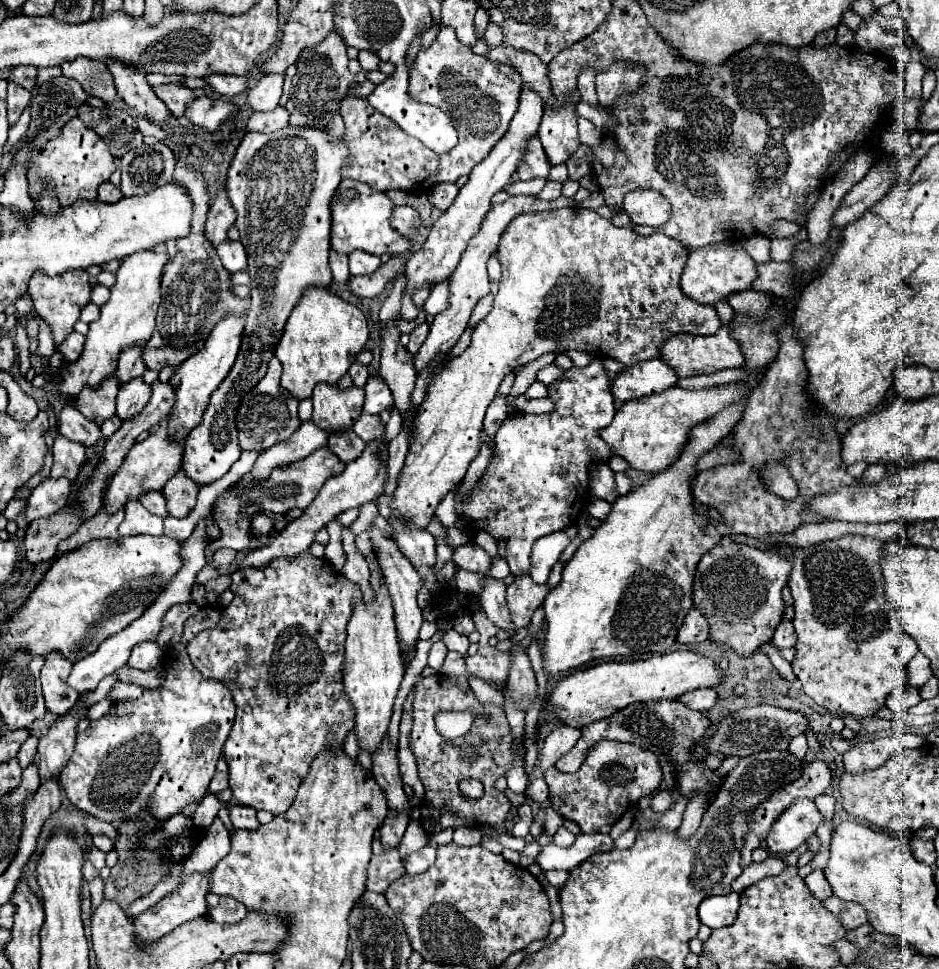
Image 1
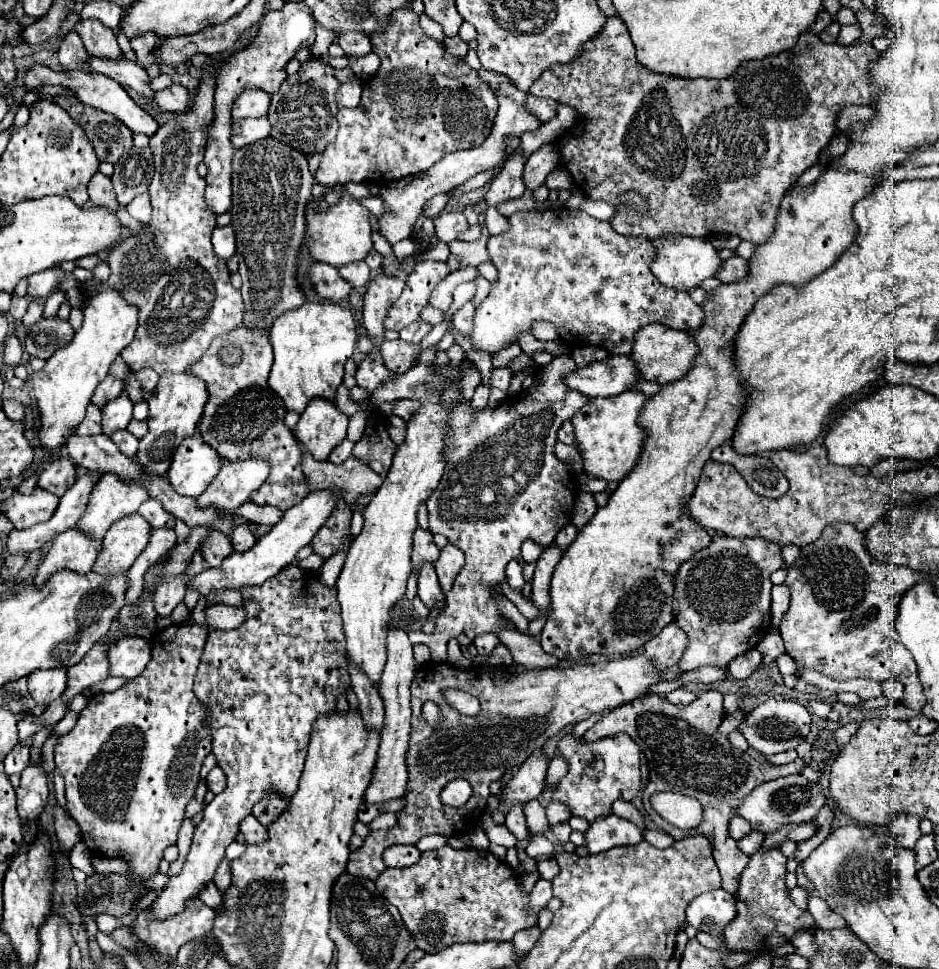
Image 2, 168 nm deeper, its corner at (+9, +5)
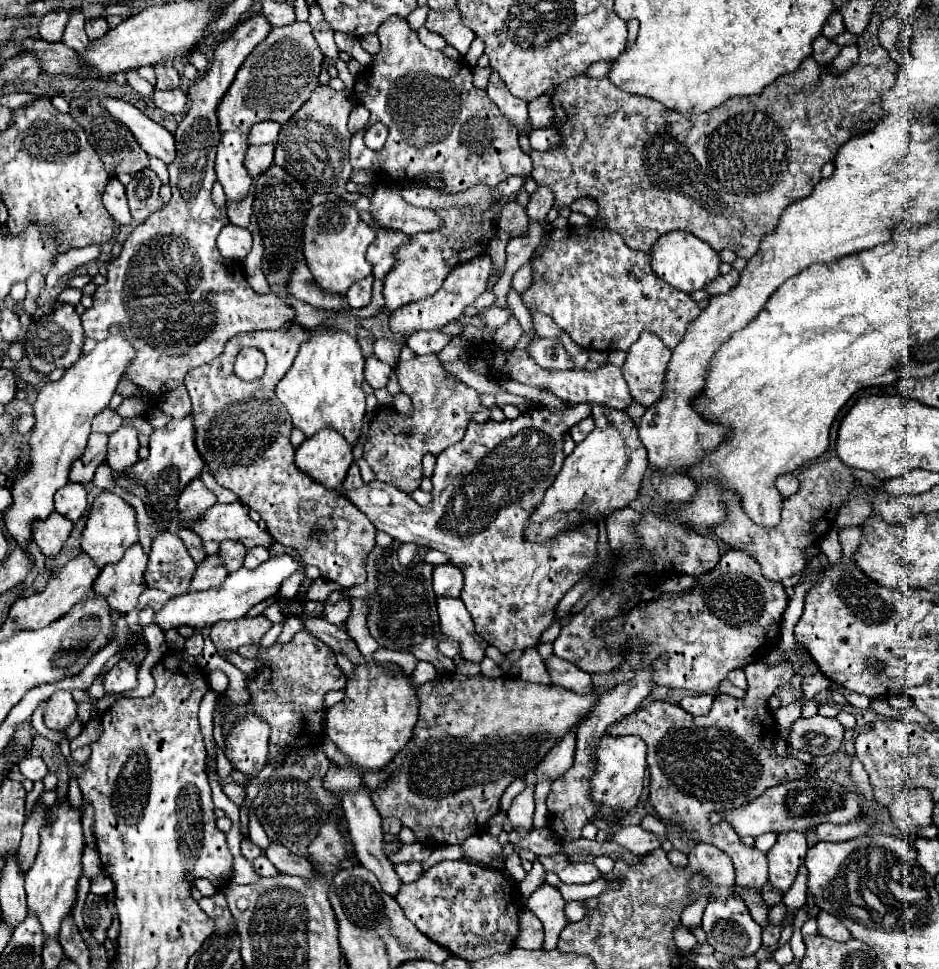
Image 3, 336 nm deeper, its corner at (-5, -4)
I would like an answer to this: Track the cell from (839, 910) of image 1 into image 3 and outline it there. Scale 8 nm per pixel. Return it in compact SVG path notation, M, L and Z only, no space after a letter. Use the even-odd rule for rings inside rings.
M820 911L818 913L818 933L824 937L830 937L834 941L848 941L850 939L850 931L844 927L844 923L840 923L840 919L836 919L834 915Z

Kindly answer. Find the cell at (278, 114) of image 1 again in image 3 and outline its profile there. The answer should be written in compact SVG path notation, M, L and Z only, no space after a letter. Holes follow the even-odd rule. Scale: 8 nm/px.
M266 143L266 145L248 147L244 165L252 177L258 177L262 171L266 171L272 165L272 161L274 161L274 143L272 145Z

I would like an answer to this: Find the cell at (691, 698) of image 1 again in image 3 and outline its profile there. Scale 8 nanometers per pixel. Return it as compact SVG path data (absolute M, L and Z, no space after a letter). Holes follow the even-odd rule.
M704 693L704 695L694 695L694 697L684 697L684 699L680 701L680 707L682 707L684 711L688 711L690 715L704 715L704 713L710 711L712 701L714 701L714 697Z

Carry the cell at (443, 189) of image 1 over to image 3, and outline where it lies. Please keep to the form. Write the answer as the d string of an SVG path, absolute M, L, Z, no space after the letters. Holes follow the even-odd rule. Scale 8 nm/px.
M378 185L370 199L370 213L378 221L378 227L396 229L408 235L418 231L436 231L442 227L442 219L434 209L412 207L400 197L400 191L390 185Z

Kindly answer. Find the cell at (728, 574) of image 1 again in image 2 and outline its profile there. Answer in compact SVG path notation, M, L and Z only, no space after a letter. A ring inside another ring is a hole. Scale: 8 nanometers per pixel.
M716 534L706 550L700 550L678 568L674 576L672 614L674 622L682 626L688 636L688 648L678 662L678 668L682 672L706 664L726 668L730 660L754 648L770 632L770 574L782 568L780 552L780 546L762 542L762 538L730 538L724 534Z

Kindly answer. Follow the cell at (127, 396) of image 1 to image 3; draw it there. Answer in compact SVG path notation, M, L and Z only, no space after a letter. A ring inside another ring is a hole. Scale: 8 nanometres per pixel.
M130 423L122 425L118 431L110 435L106 463L116 471L132 467L138 461L138 447L140 445L138 445L136 429Z

